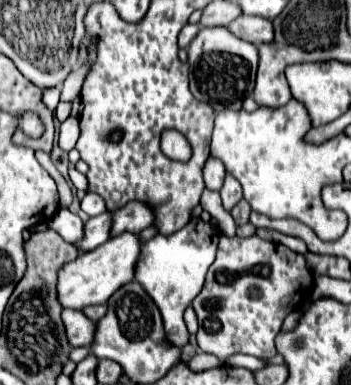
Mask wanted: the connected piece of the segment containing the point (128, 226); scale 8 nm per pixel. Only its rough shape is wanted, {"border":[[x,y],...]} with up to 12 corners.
{"border":[[130,202],[112,212],[110,236],[140,234],[150,210]]}

